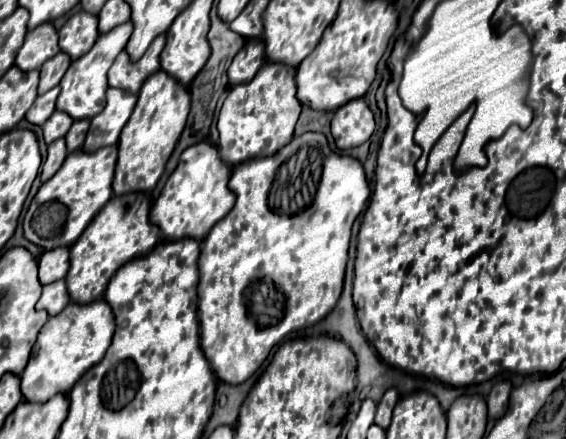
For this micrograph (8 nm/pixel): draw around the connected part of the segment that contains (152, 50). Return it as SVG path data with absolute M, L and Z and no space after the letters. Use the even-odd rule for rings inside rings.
M165 34L157 36L139 62L131 62L126 50L120 52L109 68L109 86L123 88L131 94L139 94L147 76L159 70L159 54L165 46Z

